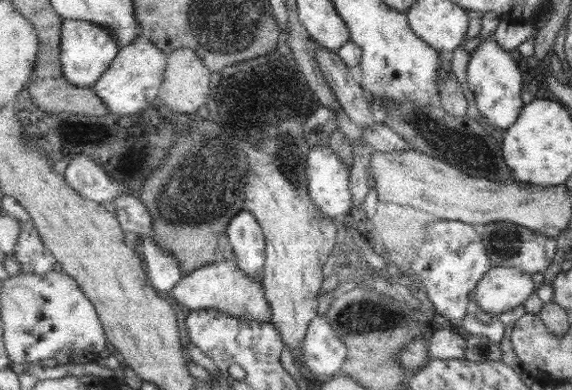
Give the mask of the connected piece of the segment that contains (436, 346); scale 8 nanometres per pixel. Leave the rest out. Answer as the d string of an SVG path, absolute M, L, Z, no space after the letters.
M433 327L429 347L433 358L461 359L466 356L467 334L458 330Z

